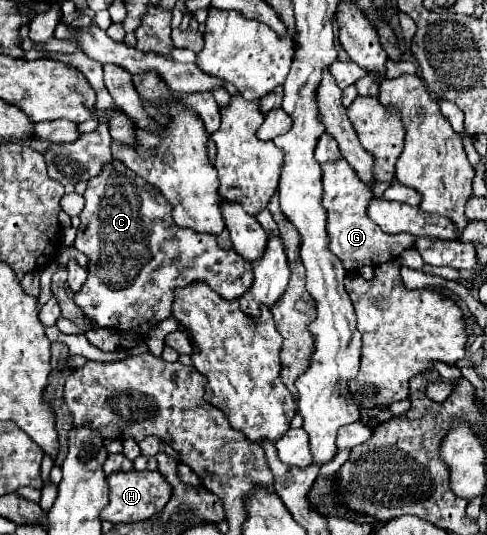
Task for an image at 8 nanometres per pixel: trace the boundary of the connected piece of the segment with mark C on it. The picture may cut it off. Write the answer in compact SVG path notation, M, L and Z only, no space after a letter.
M112 161L110 167L102 171L102 175L88 181L84 199L86 207L80 213L80 227L74 247L82 251L90 263L88 279L74 295L74 303L86 313L86 317L92 319L96 327L116 329L118 333L132 331L146 337L160 321L172 315L176 289L196 281L208 283L226 301L240 299L246 291L250 291L254 281L250 263L246 263L232 249L218 247L216 235L174 227L174 223L170 223L170 203L160 195L160 191L154 191L154 187L134 175L126 165Z

